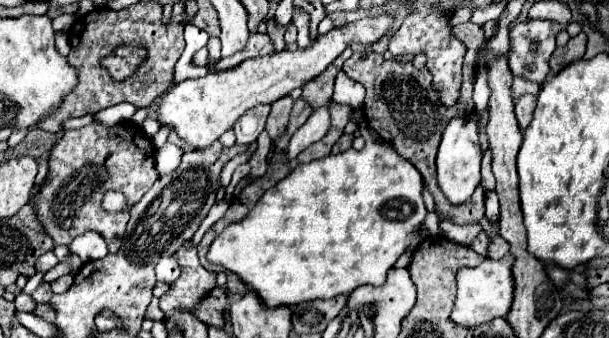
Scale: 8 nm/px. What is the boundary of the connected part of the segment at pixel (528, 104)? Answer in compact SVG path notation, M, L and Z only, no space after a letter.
M523 94L515 100L515 114L517 114L521 130L525 130L531 122L531 116L533 116L533 110L535 110L535 100L537 98L531 96L531 94Z

